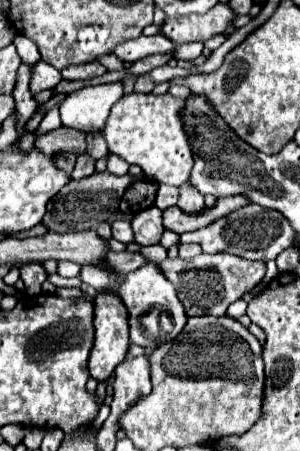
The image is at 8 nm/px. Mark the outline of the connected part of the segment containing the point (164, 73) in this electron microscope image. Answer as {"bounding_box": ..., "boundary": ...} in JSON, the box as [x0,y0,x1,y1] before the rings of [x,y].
{"bounding_box":[149,66,193,84],"boundary":[[[161,66],[161,68],[155,68],[155,70],[151,70],[149,72],[149,78],[155,82],[155,84],[161,84],[161,82],[167,82],[167,80],[171,80],[171,78],[175,78],[175,76],[189,76],[189,74],[193,74],[193,72],[187,72],[187,70],[183,70],[183,68],[169,68],[169,66]]]}

